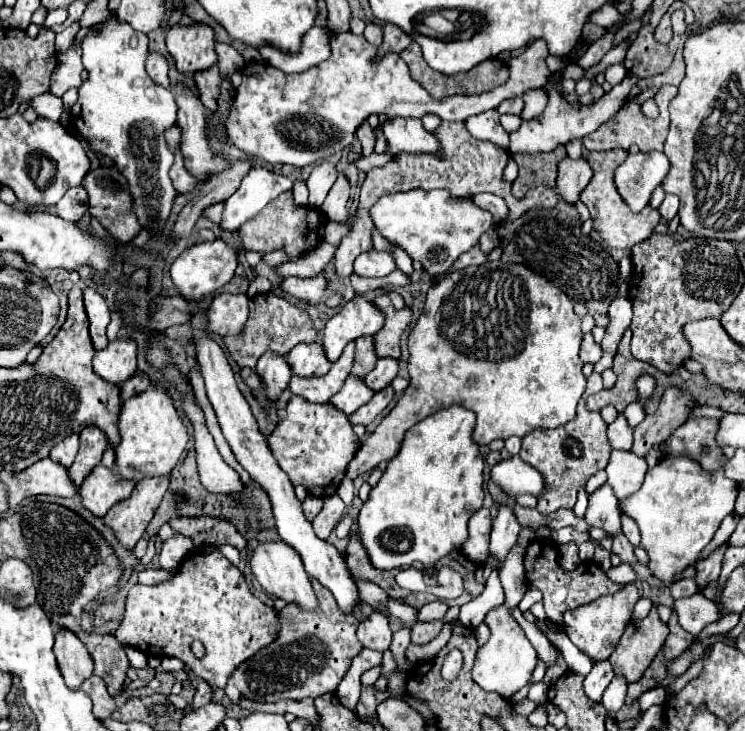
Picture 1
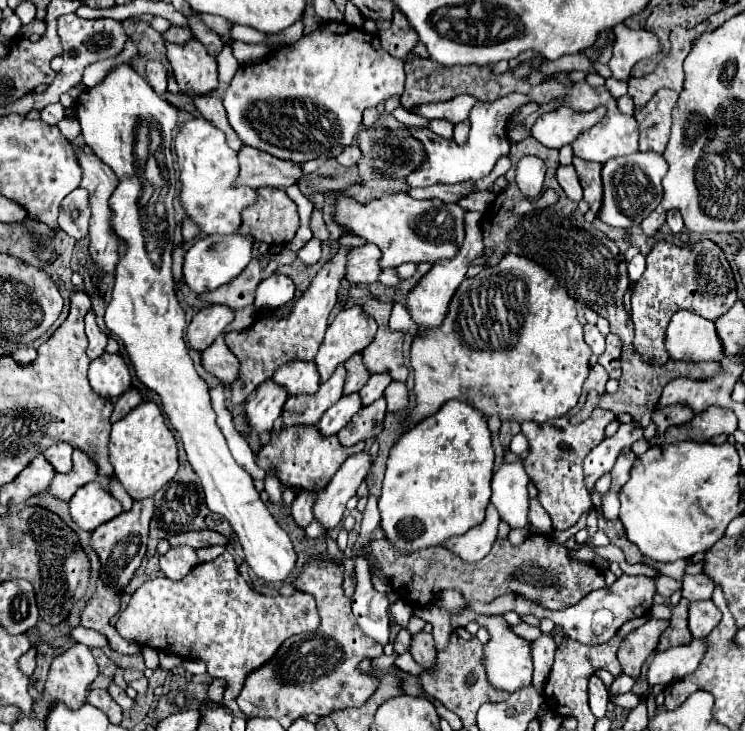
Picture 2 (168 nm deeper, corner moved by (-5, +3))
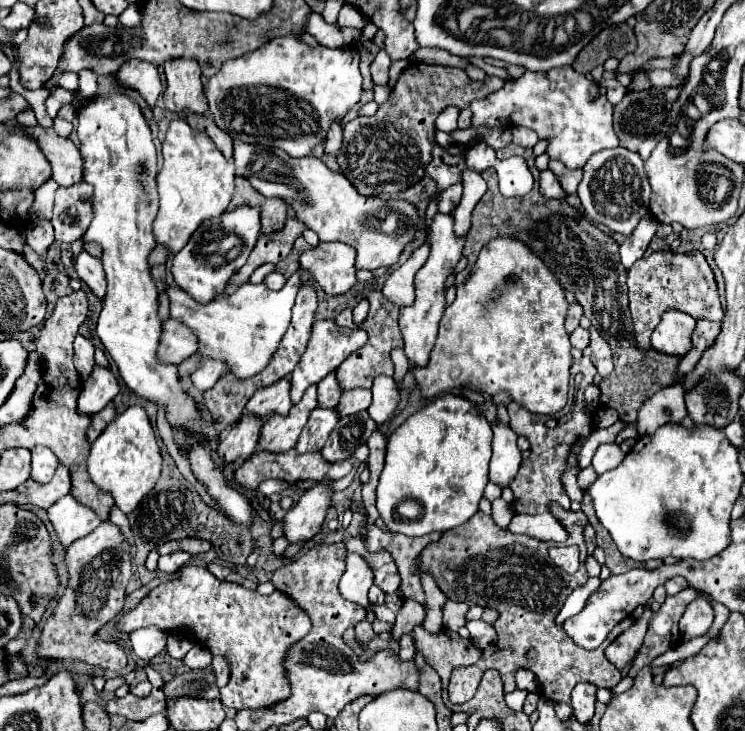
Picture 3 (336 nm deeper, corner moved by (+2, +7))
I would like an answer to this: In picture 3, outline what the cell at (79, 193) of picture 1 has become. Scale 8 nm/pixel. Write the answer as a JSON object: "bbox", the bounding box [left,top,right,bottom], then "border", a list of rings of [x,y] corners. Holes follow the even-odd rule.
{"bbox":[52,182,92,244],"border":[[[78,182],[76,186],[58,188],[54,200],[52,226],[56,240],[70,244],[80,240],[92,222],[92,186]]]}

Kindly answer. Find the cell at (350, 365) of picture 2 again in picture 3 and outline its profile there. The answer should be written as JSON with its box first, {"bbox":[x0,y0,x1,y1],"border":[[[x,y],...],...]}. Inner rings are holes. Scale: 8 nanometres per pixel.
{"bbox":[318,372,342,408],"border":[[[336,372],[328,374],[326,378],[320,380],[318,384],[318,398],[320,398],[320,408],[332,408],[332,406],[338,406],[340,402],[340,396],[342,396],[342,388],[336,380]]]}

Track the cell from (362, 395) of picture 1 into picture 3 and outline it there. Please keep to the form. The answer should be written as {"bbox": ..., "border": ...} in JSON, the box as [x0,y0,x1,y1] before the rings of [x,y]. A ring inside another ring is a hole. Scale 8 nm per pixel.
{"bbox":[296,408,340,454],"border":[[[316,408],[316,410],[312,410],[312,414],[308,418],[308,424],[302,430],[300,440],[296,444],[296,450],[300,454],[322,450],[324,442],[328,440],[330,432],[338,424],[338,420],[340,420],[340,414],[338,414],[336,408]]]}

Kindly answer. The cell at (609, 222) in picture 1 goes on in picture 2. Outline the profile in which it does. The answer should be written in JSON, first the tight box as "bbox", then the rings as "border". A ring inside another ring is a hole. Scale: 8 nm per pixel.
{"bbox":[573,158,601,214],"border":[[[573,158],[575,172],[579,174],[579,184],[583,186],[583,200],[589,202],[591,210],[597,214],[601,208],[601,164],[599,162],[585,162],[581,158]]]}

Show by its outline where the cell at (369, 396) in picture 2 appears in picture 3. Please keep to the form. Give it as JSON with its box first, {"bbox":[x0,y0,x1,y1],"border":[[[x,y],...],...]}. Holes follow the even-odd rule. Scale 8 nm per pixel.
{"bbox":[338,388,372,416],"border":[[[352,388],[352,390],[344,390],[340,404],[338,404],[338,412],[340,416],[348,416],[348,414],[356,414],[362,410],[368,410],[372,402],[372,394],[368,388]]]}

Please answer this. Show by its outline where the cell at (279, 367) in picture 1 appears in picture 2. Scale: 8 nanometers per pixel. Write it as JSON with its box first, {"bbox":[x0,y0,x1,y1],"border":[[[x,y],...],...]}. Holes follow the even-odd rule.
{"bbox":[245,380,285,434],"border":[[[273,380],[263,382],[245,404],[245,420],[249,428],[259,434],[273,430],[273,424],[279,418],[285,400],[285,388],[277,386]]]}

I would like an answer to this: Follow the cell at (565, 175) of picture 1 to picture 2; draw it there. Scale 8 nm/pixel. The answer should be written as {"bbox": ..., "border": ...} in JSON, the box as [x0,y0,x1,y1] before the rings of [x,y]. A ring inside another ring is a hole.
{"bbox":[555,166,583,202],"border":[[[559,166],[555,178],[559,186],[563,188],[563,192],[567,194],[567,198],[571,198],[573,202],[579,202],[583,198],[583,190],[581,190],[581,184],[577,180],[577,172],[573,166]]]}

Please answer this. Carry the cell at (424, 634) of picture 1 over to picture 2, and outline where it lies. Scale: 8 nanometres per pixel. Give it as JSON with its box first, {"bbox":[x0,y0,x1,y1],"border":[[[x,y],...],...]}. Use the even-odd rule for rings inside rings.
{"bbox":[411,632,437,672],"border":[[[417,632],[413,636],[411,654],[413,654],[413,660],[423,668],[423,672],[433,672],[435,670],[435,666],[437,666],[437,660],[435,660],[437,650],[435,650],[435,642],[433,642],[431,634]]]}

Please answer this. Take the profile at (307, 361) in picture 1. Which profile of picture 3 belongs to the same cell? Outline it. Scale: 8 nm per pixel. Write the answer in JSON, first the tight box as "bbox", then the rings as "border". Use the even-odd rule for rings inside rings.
{"bbox":[246,378,292,416],"border":[[[280,378],[278,382],[258,388],[254,396],[248,400],[246,410],[256,416],[270,416],[270,414],[288,414],[292,408],[290,398],[290,380]]]}

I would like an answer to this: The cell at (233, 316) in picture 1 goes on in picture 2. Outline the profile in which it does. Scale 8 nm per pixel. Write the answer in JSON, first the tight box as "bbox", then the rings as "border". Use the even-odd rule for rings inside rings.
{"bbox":[187,304,233,350],"border":[[[213,304],[213,306],[205,306],[201,308],[191,324],[187,326],[187,342],[193,350],[205,350],[213,344],[213,340],[225,330],[225,326],[233,320],[233,310],[229,306],[221,306],[221,304]]]}

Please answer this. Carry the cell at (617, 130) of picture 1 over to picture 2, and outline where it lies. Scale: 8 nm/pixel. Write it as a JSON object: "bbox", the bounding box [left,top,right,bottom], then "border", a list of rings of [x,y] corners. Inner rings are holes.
{"bbox":[633,90,679,154],"border":[[[659,90],[645,106],[635,108],[633,116],[641,132],[639,150],[653,150],[663,154],[669,142],[671,110],[677,102],[677,96],[679,94],[673,90]]]}

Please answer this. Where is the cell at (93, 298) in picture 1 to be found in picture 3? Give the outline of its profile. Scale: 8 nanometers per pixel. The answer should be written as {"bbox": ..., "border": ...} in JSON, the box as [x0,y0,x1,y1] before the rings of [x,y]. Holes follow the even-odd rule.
{"bbox":[74,334,94,380],"border":[[[78,334],[74,340],[74,366],[80,372],[82,380],[86,380],[94,368],[94,344],[82,334]]]}

